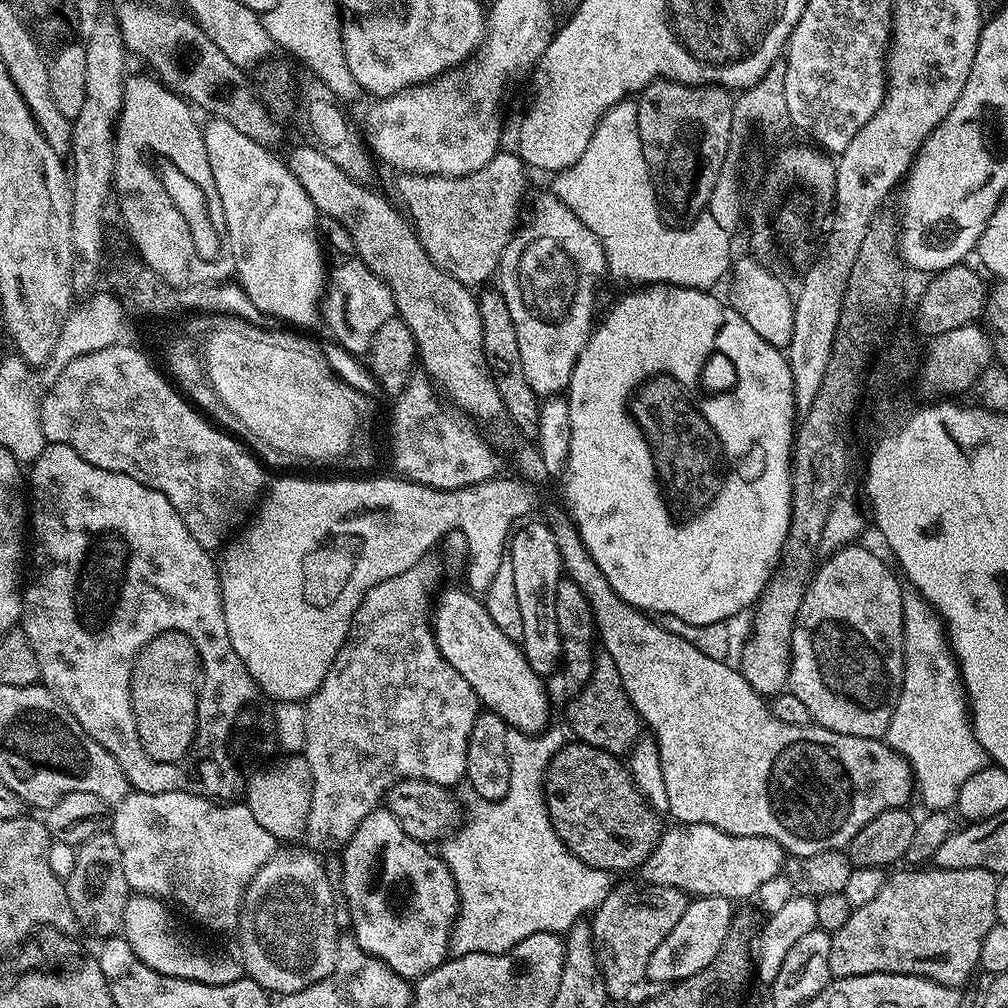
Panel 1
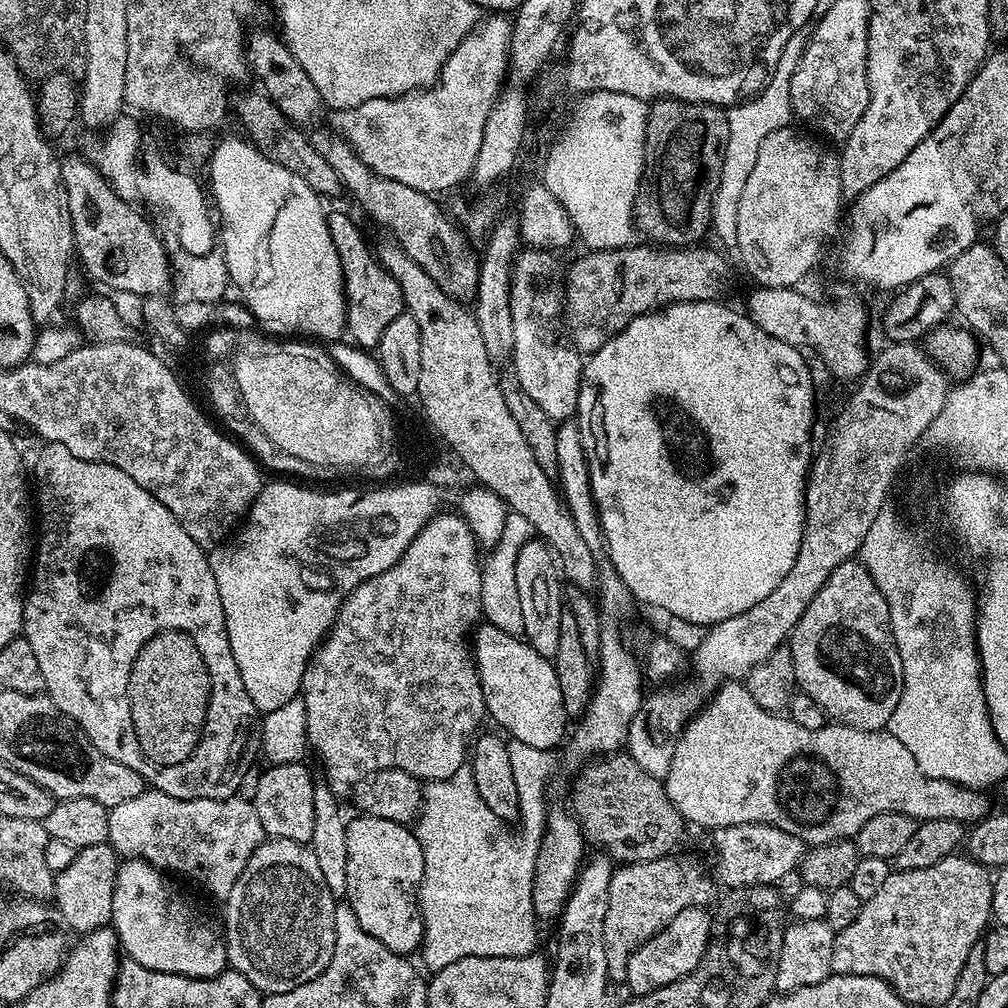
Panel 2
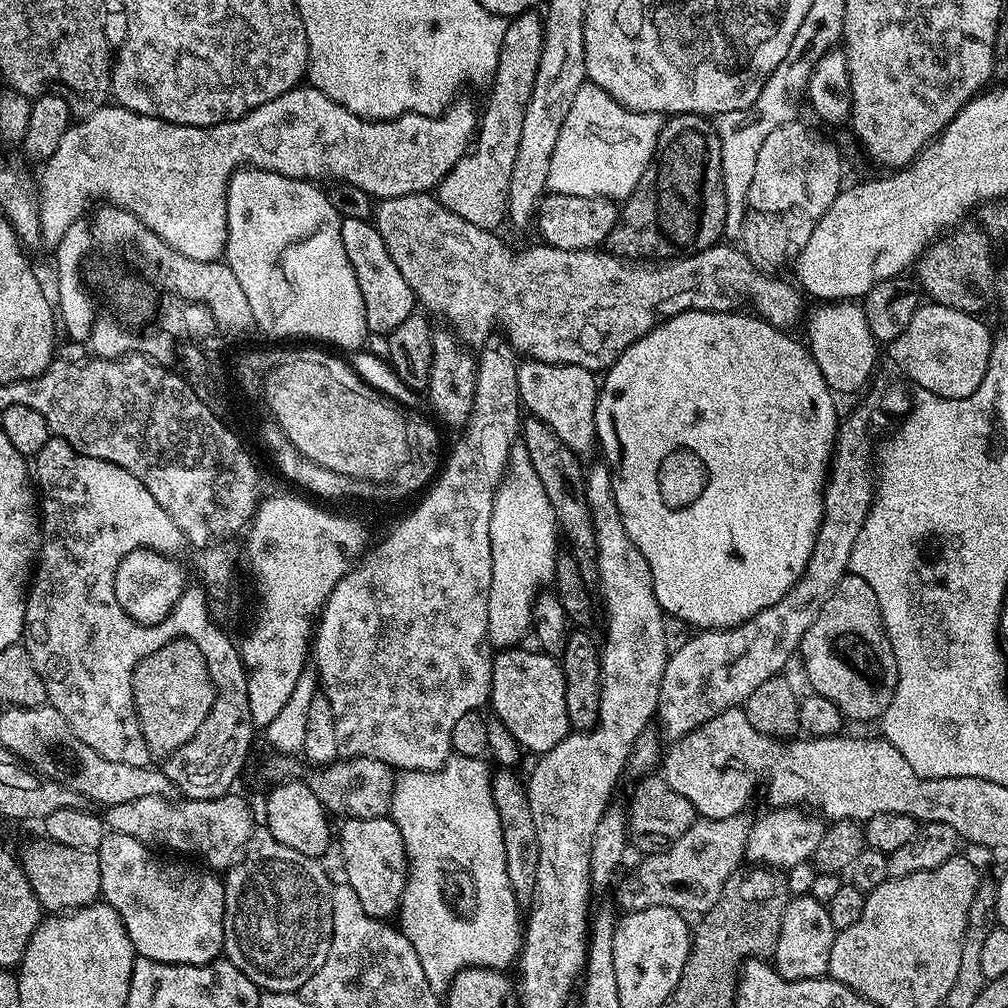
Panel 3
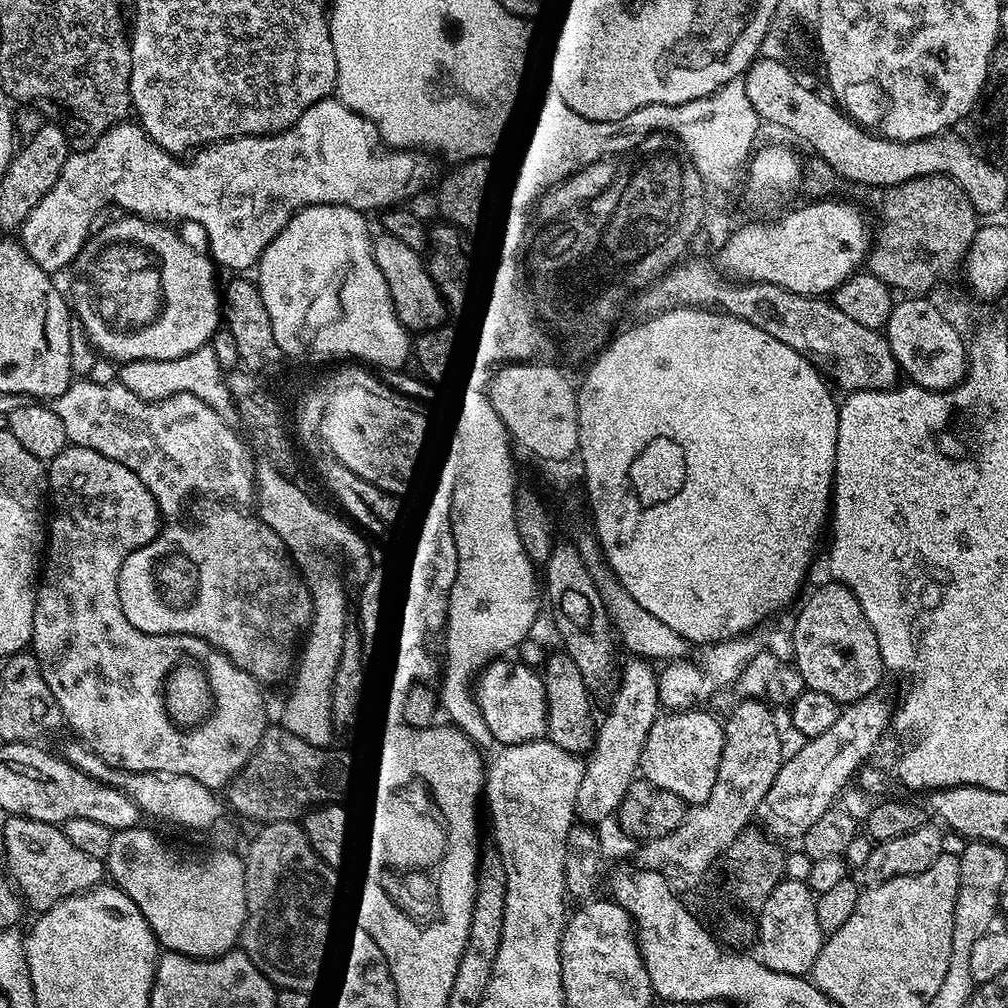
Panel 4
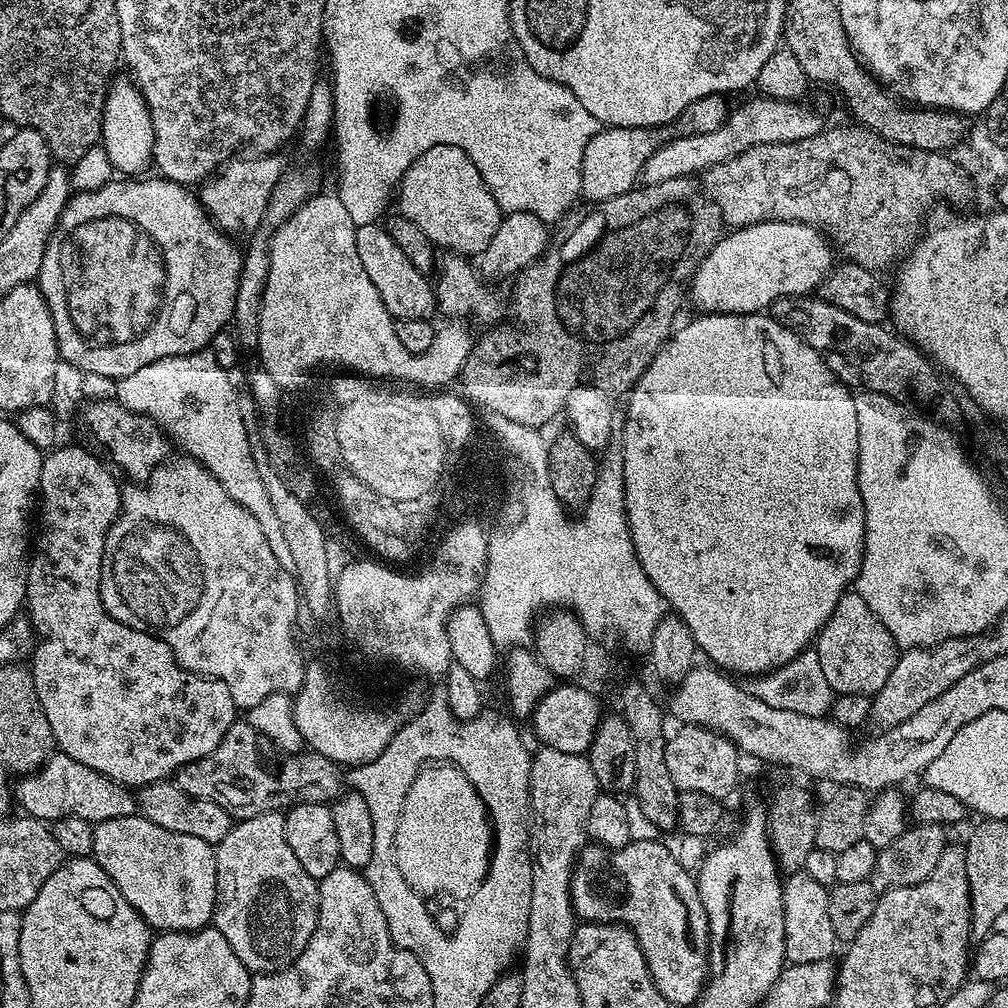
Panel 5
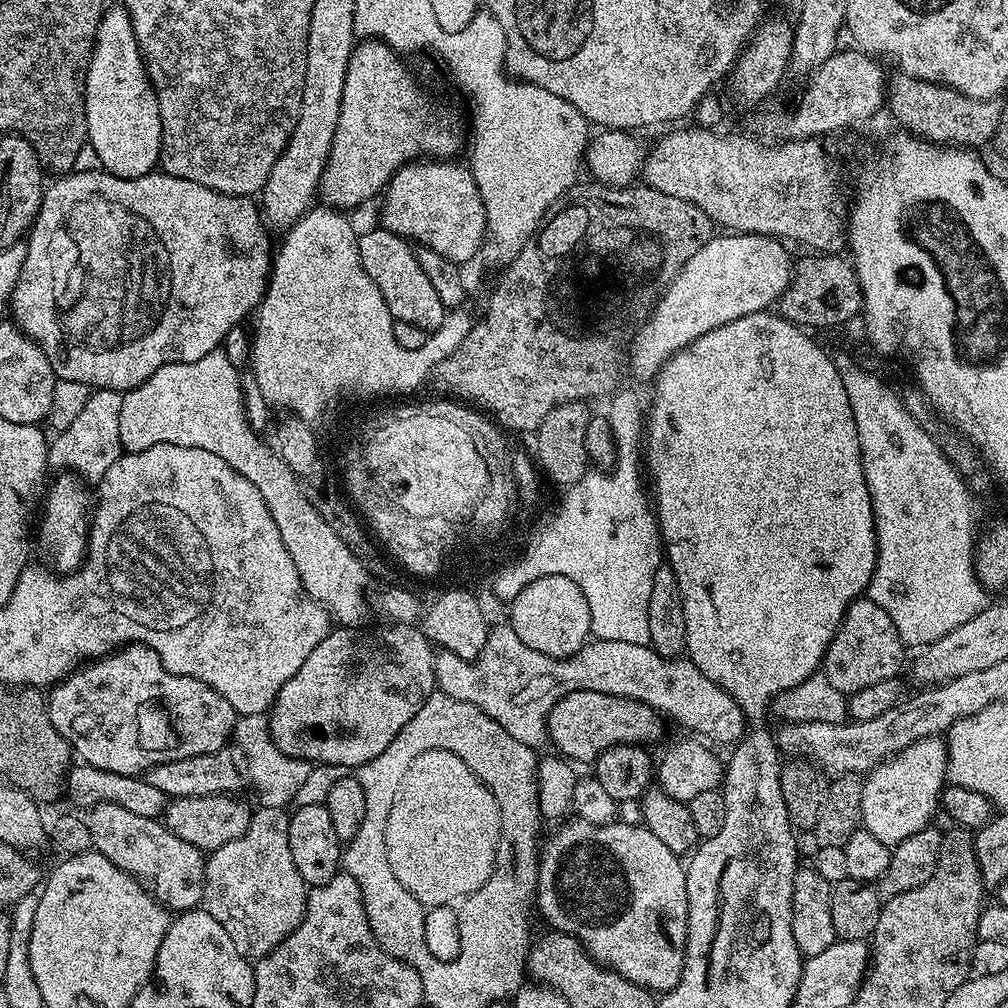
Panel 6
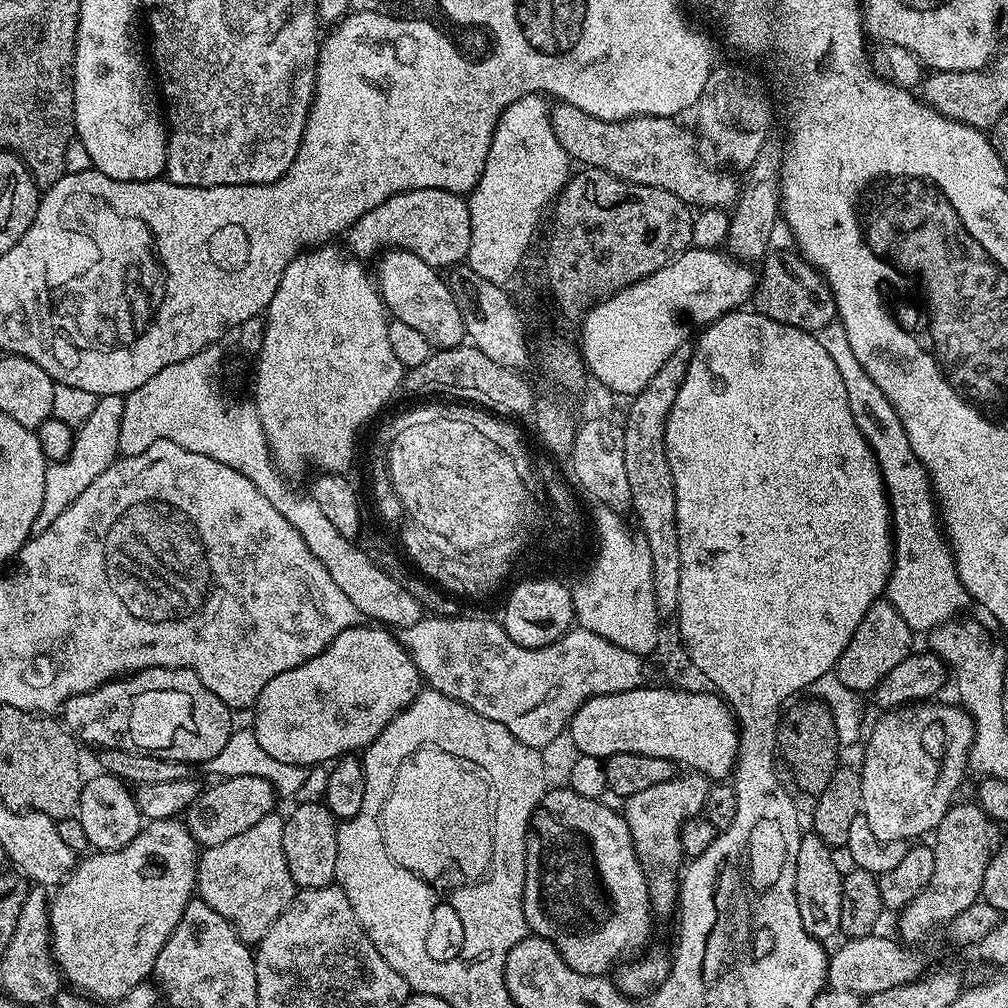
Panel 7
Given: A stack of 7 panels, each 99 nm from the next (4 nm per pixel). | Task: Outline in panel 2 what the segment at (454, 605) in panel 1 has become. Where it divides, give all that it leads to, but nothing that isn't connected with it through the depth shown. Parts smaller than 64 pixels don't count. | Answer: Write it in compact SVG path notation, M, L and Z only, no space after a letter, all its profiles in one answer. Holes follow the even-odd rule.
M487 622L481 623L475 629L470 644L474 649L474 659L480 675L482 698L487 715L491 719L493 716L505 728L503 731L511 739L522 742L526 746L534 746L538 750L555 749L556 743L564 736L564 727L570 720L570 714L564 709L564 695L558 686L555 663L549 657L538 654L538 650L530 647L527 640L506 634L498 630L498 626Z

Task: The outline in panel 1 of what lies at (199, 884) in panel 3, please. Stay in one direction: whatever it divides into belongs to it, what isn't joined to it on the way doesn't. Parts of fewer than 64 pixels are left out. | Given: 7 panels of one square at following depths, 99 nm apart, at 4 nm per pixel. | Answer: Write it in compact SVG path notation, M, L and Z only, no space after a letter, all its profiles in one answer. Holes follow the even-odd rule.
M129 895L124 911L122 935L130 942L134 954L150 970L183 980L202 982L210 986L226 986L230 982L245 979L244 965L239 959L231 960L220 952L207 952L196 940L191 940L184 932L176 929L172 921L169 905L157 900L155 896Z

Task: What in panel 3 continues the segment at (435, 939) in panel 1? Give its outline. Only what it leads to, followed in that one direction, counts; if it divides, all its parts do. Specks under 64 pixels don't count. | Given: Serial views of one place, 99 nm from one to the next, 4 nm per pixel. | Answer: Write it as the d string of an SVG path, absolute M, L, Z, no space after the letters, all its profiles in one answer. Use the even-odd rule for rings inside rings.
M388 816L354 818L344 820L341 825L340 832L338 828L338 844L340 840L340 852L344 855L344 872L348 875L348 884L352 887L357 902L360 903L359 911L381 922L387 921L389 919L387 916L395 917L408 881L408 855L398 826Z

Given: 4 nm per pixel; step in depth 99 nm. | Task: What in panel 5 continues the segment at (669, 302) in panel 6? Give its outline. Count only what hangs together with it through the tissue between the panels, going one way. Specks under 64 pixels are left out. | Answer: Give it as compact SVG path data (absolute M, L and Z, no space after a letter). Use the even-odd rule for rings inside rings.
M775 220L737 228L721 235L714 250L698 266L690 281L690 300L704 314L763 313L783 296L815 293L834 267L832 252L834 256L829 237L809 224Z

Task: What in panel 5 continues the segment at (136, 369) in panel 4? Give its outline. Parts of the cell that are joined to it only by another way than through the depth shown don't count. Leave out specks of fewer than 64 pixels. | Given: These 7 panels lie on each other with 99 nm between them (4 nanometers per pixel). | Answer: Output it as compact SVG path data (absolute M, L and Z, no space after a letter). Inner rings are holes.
M210 349L191 352L189 355L167 356L142 366L134 373L116 383L115 399L128 412L138 413L155 421L160 429L176 445L182 446L193 459L199 460L218 480L226 480L226 472L232 476L236 464L254 464L250 454L247 431L238 409L239 397L234 394L234 386L229 371L218 365Z

